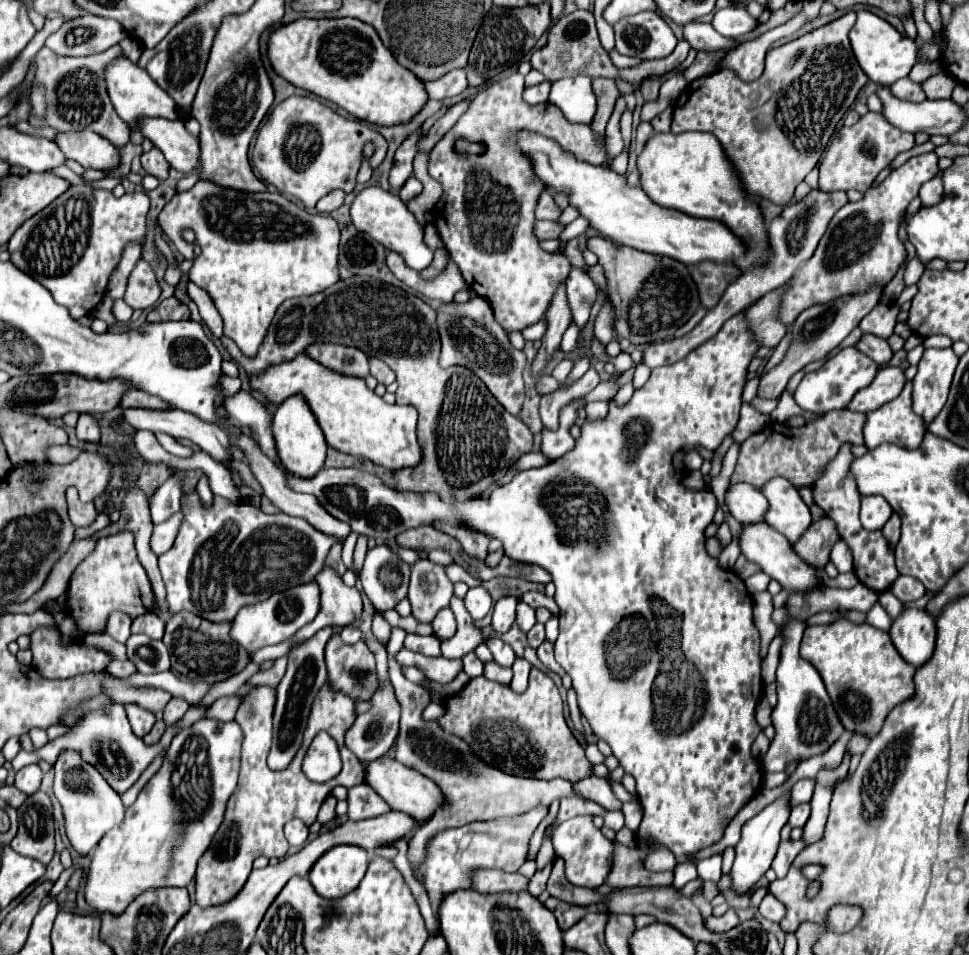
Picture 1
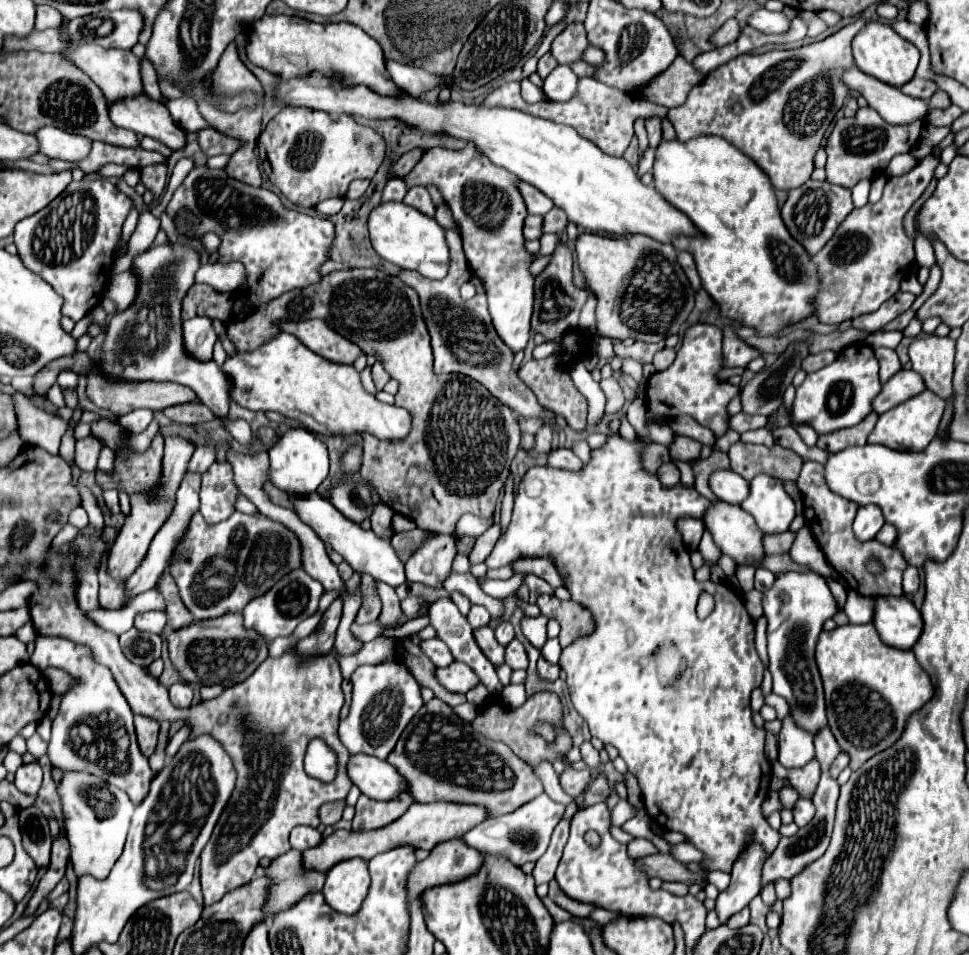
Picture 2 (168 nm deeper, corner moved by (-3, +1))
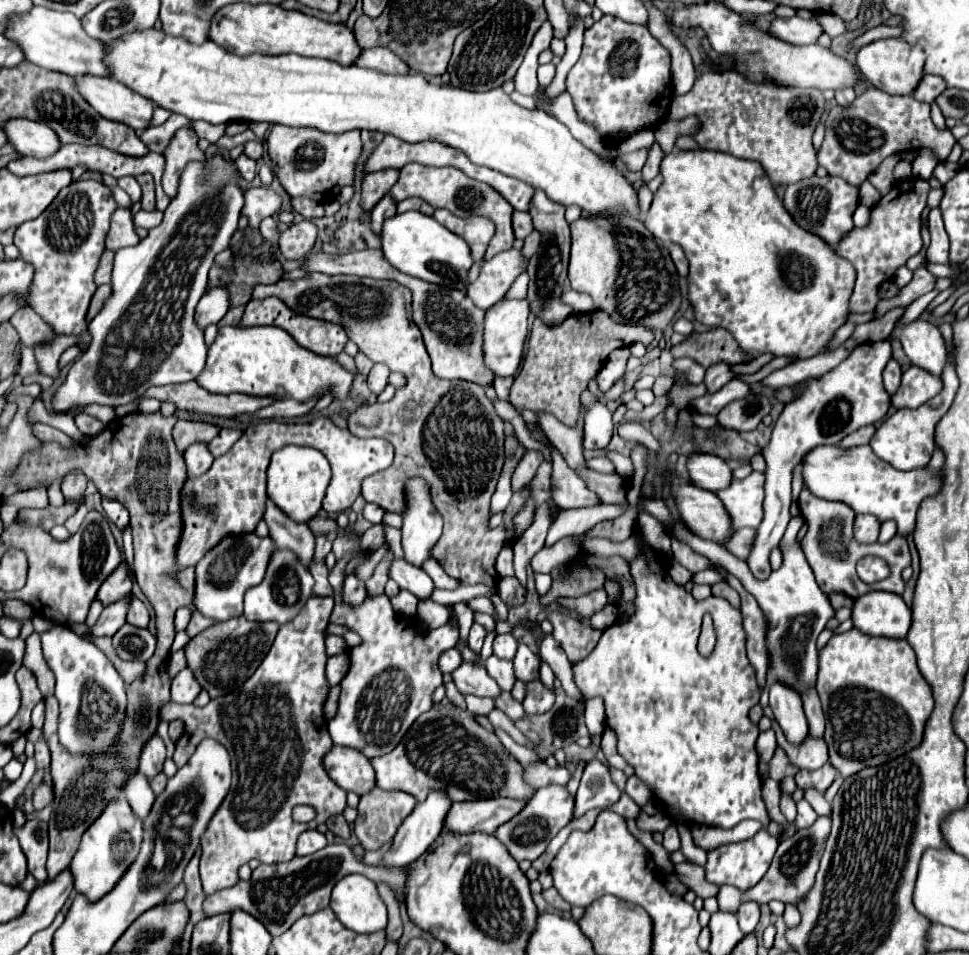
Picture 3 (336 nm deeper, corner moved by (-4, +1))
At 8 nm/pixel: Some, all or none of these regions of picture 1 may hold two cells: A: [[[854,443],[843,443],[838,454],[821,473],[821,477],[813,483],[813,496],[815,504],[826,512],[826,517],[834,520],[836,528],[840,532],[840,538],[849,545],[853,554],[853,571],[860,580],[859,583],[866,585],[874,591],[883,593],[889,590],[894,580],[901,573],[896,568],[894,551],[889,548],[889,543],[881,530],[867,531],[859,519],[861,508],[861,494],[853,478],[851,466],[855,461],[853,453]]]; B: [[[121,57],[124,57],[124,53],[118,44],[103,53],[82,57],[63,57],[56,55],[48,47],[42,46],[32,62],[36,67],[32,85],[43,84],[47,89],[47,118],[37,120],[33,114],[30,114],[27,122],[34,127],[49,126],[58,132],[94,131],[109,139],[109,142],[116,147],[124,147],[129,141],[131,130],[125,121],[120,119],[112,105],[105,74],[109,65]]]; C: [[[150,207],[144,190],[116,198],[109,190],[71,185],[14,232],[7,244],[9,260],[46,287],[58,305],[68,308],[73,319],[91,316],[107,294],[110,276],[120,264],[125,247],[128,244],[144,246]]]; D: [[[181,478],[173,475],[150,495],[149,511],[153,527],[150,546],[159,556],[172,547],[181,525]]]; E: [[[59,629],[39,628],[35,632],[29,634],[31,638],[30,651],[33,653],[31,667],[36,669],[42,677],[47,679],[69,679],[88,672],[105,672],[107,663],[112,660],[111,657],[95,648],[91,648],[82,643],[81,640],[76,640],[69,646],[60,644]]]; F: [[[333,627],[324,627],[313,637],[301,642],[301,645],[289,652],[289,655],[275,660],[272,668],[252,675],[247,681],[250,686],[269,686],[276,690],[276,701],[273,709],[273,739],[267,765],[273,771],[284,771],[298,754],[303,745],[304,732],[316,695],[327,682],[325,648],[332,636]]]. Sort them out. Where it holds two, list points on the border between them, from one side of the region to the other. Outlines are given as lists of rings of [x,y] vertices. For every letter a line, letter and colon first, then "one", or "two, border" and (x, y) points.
A: one
B: one
C: one
D: two, border (179, 512), (176, 512), (155, 526)
E: one
F: two, border (287, 656), (285, 673), (275, 688)

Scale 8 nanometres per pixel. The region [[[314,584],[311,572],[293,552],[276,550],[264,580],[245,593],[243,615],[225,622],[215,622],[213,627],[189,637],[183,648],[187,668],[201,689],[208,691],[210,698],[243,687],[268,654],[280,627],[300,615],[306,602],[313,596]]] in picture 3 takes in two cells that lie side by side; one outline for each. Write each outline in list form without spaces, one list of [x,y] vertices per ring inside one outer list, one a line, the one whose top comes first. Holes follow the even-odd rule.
[[[276,550],[268,564],[268,571],[260,584],[249,588],[244,596],[243,616],[250,622],[274,622],[280,627],[300,615],[306,602],[313,596],[314,577],[293,552]]]
[[[243,615],[225,622],[215,622],[213,627],[189,637],[183,648],[187,668],[191,670],[201,689],[207,690],[212,699],[241,689],[268,654],[279,630],[280,626],[274,622],[250,622]]]

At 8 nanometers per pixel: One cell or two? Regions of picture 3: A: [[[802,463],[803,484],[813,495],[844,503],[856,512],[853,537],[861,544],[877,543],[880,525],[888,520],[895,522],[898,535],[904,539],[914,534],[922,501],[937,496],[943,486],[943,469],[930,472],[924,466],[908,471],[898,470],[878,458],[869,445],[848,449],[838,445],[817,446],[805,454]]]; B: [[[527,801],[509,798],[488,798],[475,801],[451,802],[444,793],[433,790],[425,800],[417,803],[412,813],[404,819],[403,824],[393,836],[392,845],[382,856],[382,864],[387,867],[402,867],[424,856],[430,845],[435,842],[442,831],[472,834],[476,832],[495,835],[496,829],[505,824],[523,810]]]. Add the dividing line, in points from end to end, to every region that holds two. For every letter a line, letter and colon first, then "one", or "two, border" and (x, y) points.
A: two, border (856, 514), (871, 513), (880, 523)
B: two, border (453, 803), (444, 817), (443, 830)

